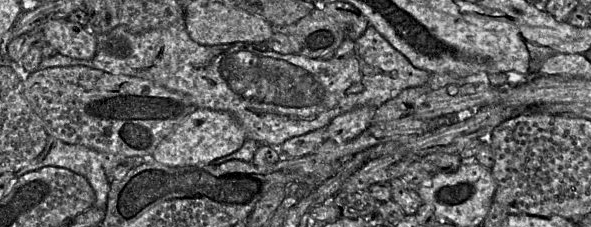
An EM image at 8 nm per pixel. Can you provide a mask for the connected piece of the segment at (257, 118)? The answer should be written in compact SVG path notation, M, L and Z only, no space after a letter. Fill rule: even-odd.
M184 21L142 33L133 33L125 26L118 25L108 33L97 35L96 43L96 54L90 60L74 59L57 53L53 57L43 58L39 70L85 66L114 75L146 79L158 86L189 96L196 108L231 115L243 129L246 139L277 149L290 138L326 128L335 117L356 107L368 105L378 108L403 90L425 84L430 75L429 72L413 66L371 25L358 39L345 39L329 60L299 54L279 54L244 42L201 45L190 38Z

